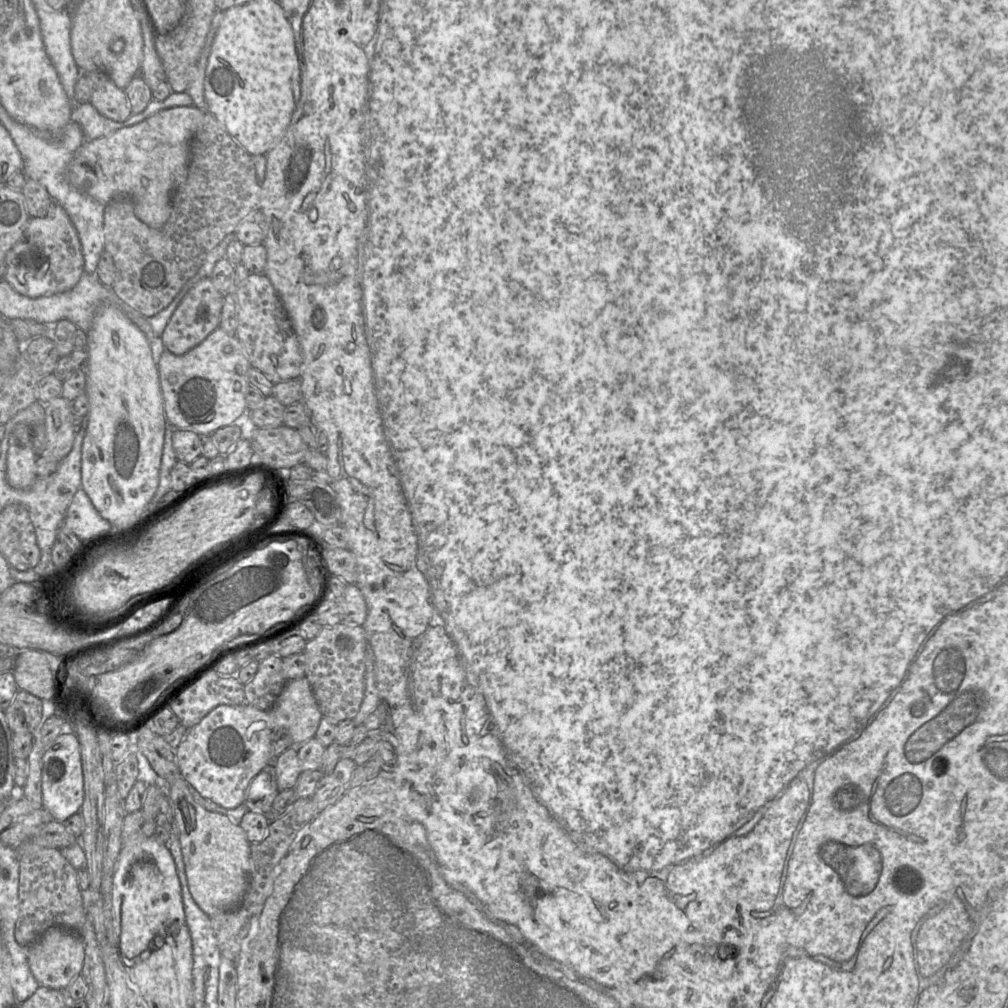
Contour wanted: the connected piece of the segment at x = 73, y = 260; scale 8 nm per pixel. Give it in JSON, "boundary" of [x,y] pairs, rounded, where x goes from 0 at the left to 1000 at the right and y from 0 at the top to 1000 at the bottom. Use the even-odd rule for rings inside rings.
{"boundary":[[[51,196],[47,212],[30,215],[22,234],[7,250],[3,276],[18,291],[38,296],[71,287],[83,270],[77,231],[63,206]]]}

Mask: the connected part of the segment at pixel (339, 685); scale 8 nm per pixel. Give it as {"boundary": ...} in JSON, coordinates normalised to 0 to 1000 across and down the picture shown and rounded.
{"boundary":[[[341,618],[320,621],[313,632],[305,635],[301,649],[303,672],[319,709],[331,719],[341,714],[350,714],[362,686],[364,634],[360,621]]]}

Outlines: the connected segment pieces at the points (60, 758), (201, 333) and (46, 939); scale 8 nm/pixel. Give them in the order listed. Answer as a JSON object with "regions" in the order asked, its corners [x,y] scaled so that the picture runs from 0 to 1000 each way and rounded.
{"regions":[[[[73,726],[60,728],[44,745],[41,766],[42,798],[50,813],[64,814],[79,807],[83,793],[80,746]]],[[[201,276],[195,280],[172,310],[159,334],[164,346],[173,352],[183,352],[215,326],[218,322],[222,293],[215,288],[209,276]]],[[[58,919],[48,921],[27,939],[29,960],[40,978],[65,982],[78,967],[84,950],[83,936],[80,928]]]]}

